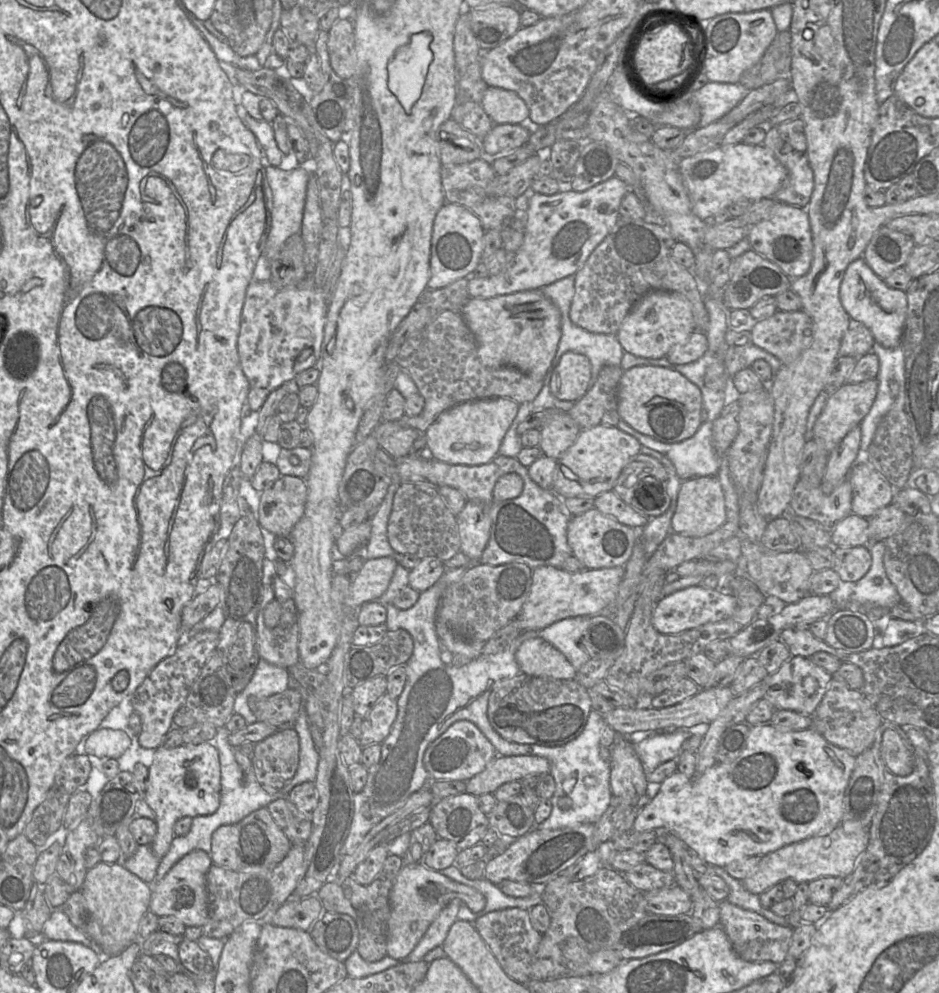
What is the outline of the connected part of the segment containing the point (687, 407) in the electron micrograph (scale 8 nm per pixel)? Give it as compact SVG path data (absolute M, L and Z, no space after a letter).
M635 366L623 372L618 413L633 429L662 443L687 440L707 421L700 389L679 372L657 366Z

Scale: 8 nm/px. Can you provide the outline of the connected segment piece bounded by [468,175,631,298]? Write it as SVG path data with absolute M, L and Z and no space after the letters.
M614 175L583 192L570 188L563 188L553 195L530 192L521 247L515 253L508 253L506 266L498 275L469 278L470 298L493 298L540 290L560 279L575 275L620 219L621 201L630 190L623 180Z

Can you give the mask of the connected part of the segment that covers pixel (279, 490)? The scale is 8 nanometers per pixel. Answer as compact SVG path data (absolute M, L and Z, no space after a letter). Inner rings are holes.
M281 475L260 499L258 522L277 537L288 536L303 517L307 499L305 479Z

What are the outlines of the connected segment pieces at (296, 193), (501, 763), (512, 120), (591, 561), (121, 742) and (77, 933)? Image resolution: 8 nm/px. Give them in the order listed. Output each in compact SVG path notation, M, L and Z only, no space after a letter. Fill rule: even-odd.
M276 166L266 168L265 200L271 211L270 234L263 254L258 259L253 272L253 281L268 281L271 278L270 261L279 252L283 244L291 236L300 233L302 220L304 217L304 208L306 203L306 194L308 181L311 171L297 167L291 170L283 170Z
M497 755L486 768L466 781L465 792L480 796L493 794L501 785L521 780L525 776L550 773L546 758L534 755Z
M489 86L481 106L495 124L528 124L529 108L514 91Z
M592 508L571 517L567 528L567 539L572 555L580 560L586 569L623 567L638 540L638 531Z
M98 728L87 736L85 752L103 761L118 759L130 747L131 742L131 738L123 730Z
M53 909L49 919L43 925L42 933L49 940L72 941L91 947L99 954L100 961L110 956L101 950L85 932L74 926L68 916L58 909Z

